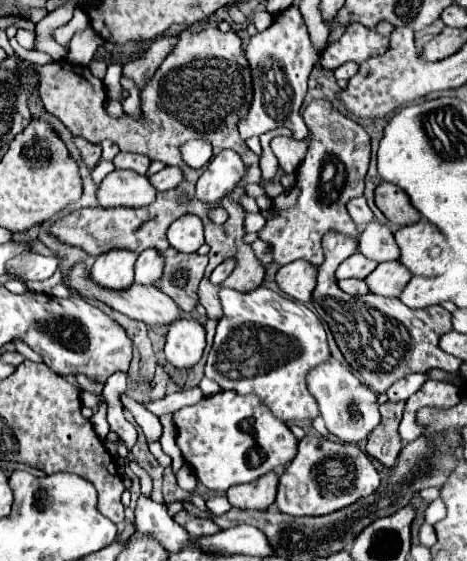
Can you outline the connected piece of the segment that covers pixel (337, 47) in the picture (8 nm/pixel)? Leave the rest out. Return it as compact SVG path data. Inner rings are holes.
M379 22L375 30L369 30L363 24L349 24L341 40L323 50L319 66L335 70L345 62L361 64L373 56L381 56L385 54L385 50L389 50L391 32L393 24L389 22Z

